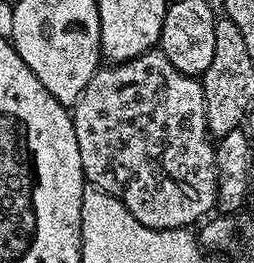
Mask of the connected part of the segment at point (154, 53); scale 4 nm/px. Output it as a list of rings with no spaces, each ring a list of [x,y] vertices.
[[[156,48],[106,66],[97,69],[71,111],[85,179],[119,198],[144,226],[155,230],[191,227],[191,222],[216,206],[216,148],[206,124],[203,85],[178,72]]]

